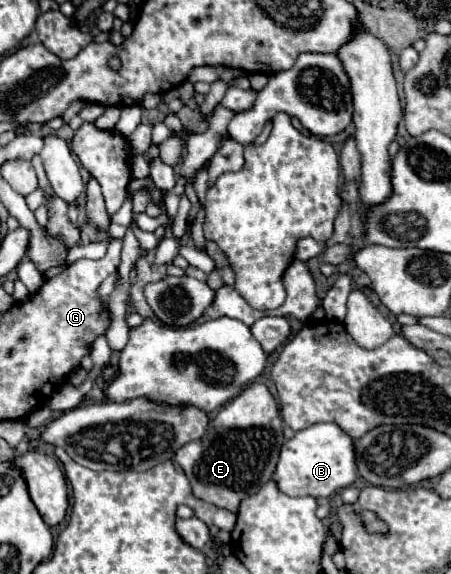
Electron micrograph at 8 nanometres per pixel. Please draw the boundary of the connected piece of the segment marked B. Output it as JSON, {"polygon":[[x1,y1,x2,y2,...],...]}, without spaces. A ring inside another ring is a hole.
{"polygon":[[314,424,306,430,296,432,296,436,282,446,280,460,274,472,278,488,288,496,314,498,328,498,336,490,352,486,356,476,356,442,336,424]]}

